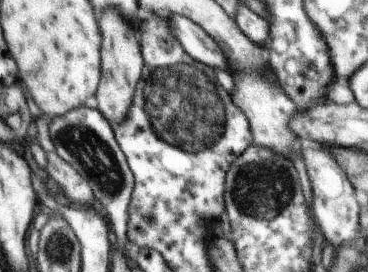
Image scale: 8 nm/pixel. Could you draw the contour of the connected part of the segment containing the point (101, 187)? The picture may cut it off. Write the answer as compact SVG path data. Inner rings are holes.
M81 106L68 114L51 119L50 134L55 142L56 152L70 163L89 183L96 195L96 204L113 226L114 245L126 255L125 245L129 243L126 231L128 205L134 188L134 177L114 138L114 126L101 110Z

